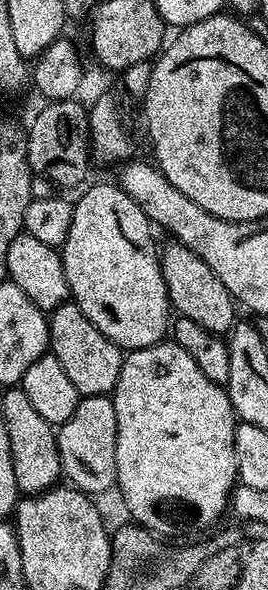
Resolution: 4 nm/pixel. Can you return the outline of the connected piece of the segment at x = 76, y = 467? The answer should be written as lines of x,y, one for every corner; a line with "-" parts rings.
110,395
82,397
77,406
77,410
73,410
73,414
69,414
69,418
65,423
58,425
55,441
59,447
63,476
66,477
66,479
71,479
68,481
70,481
74,487
78,488
80,492
96,494
95,492
107,492
110,488
112,491
112,489
116,487
117,410
115,409
115,401

